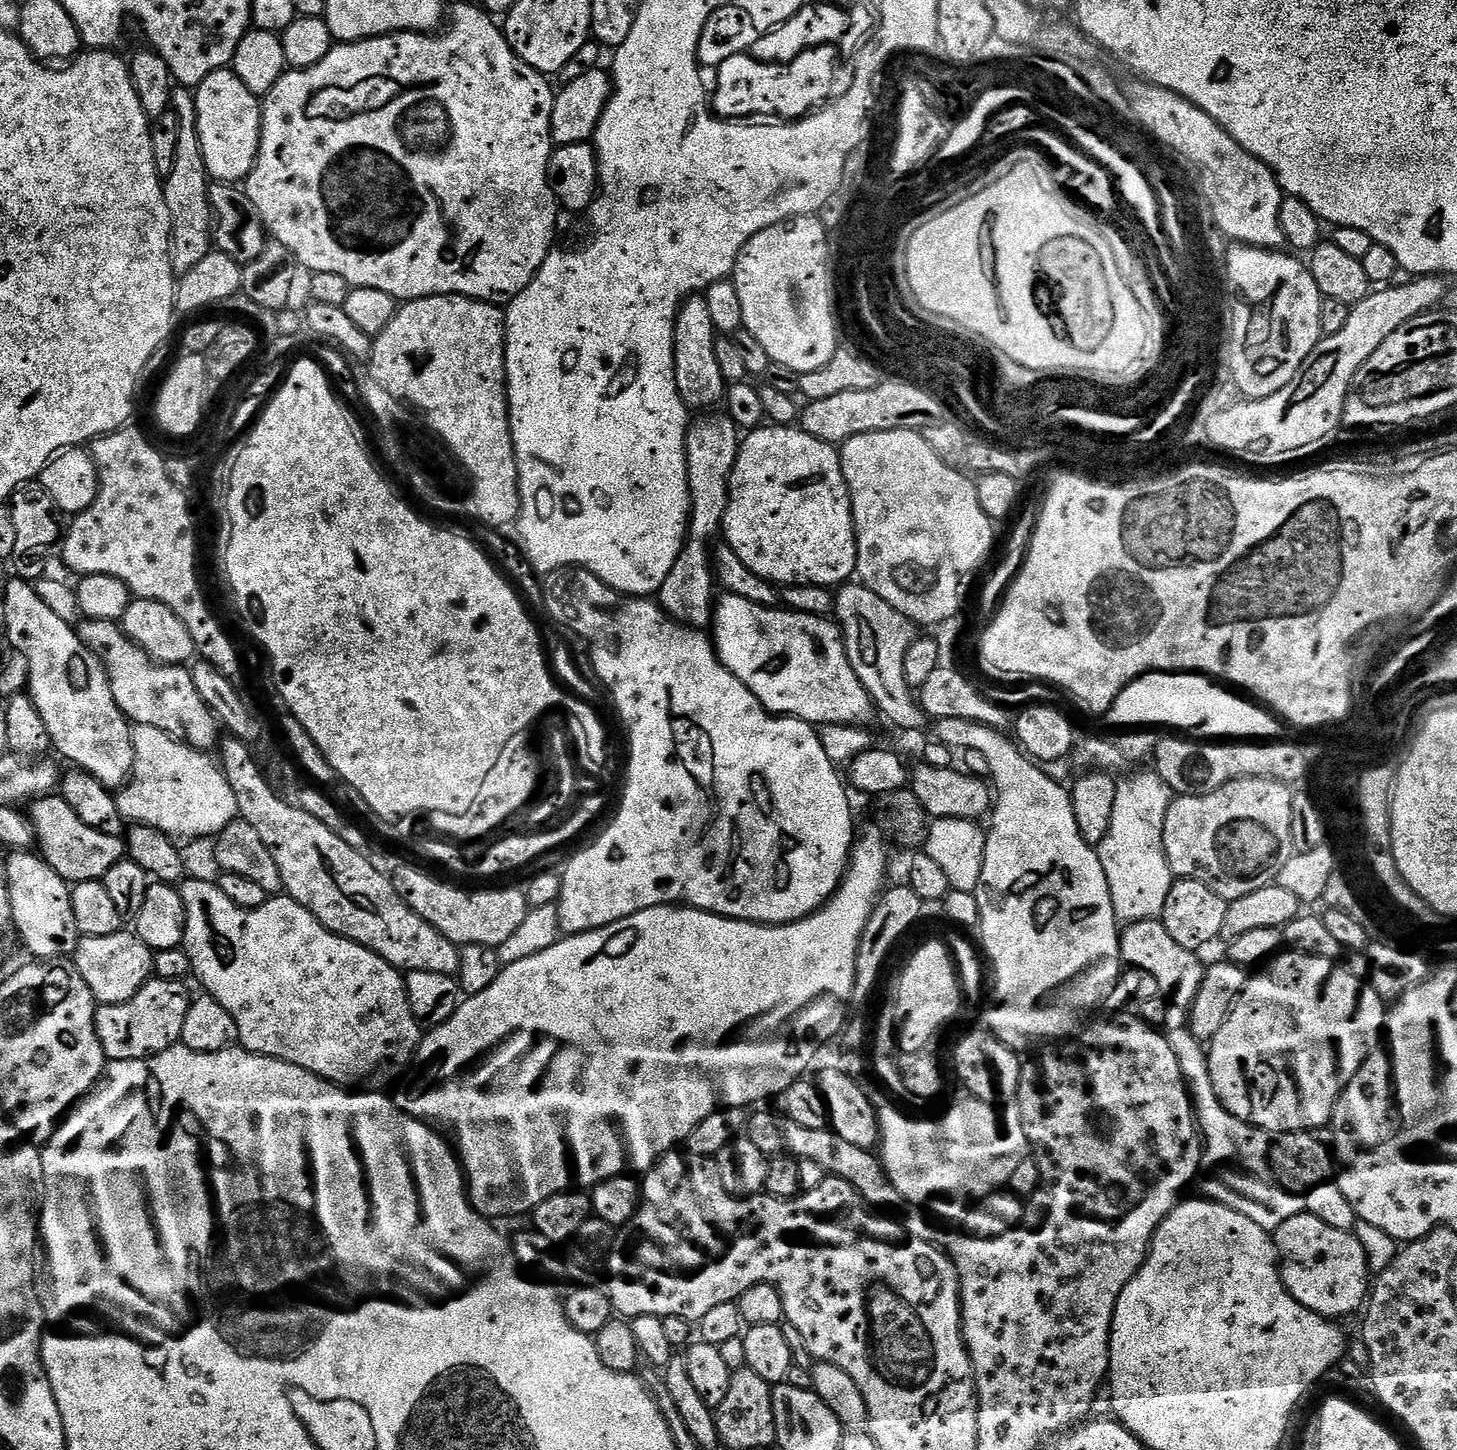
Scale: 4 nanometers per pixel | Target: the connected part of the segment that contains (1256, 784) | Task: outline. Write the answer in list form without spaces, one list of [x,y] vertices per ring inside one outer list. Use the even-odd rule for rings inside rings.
[[[1242,778],[1241,780],[1231,780],[1226,786],[1222,786],[1205,796],[1176,796],[1170,810],[1166,810],[1166,826],[1164,827],[1164,849],[1166,850],[1166,858],[1170,862],[1173,877],[1202,882],[1206,886],[1210,886],[1210,890],[1214,890],[1214,894],[1218,894],[1223,900],[1229,902],[1242,898],[1242,894],[1251,894],[1253,890],[1262,890],[1262,886],[1267,884],[1277,883],[1282,866],[1286,866],[1286,862],[1290,862],[1290,858],[1296,852],[1292,837],[1293,795],[1293,789],[1289,785],[1280,784],[1276,780]]]

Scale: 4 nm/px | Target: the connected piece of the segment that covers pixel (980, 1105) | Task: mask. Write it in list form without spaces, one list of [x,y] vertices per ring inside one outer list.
[[[964,1098],[941,1120],[911,1120],[896,1108],[881,1107],[878,1115],[878,1155],[898,1194],[948,1220],[959,1221],[973,1202],[1001,1191],[1018,1162],[1030,1156],[1026,1130],[1016,1106],[1001,1110],[995,1104]]]

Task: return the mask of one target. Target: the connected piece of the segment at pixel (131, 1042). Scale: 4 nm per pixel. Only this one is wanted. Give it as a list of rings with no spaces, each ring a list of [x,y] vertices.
[[[153,978],[147,980],[130,998],[130,1002],[121,1004],[101,1004],[96,1010],[96,1033],[102,1042],[102,1050],[109,1061],[113,1060],[141,1060],[147,1056],[157,1056],[162,1054],[162,1050],[173,1048],[180,1043],[182,1025],[186,1023],[186,1010],[190,1003],[188,996],[189,985],[183,980],[161,980]]]

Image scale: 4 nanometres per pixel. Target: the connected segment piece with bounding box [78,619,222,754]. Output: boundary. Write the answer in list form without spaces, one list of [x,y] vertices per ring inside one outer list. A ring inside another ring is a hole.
[[[85,619],[79,625],[78,633],[82,642],[101,660],[114,701],[133,725],[154,726],[181,744],[188,744],[205,754],[211,753],[219,745],[222,739],[221,725],[206,702],[202,702],[198,690],[194,690],[194,678],[187,667],[157,664],[129,639],[117,622]]]

